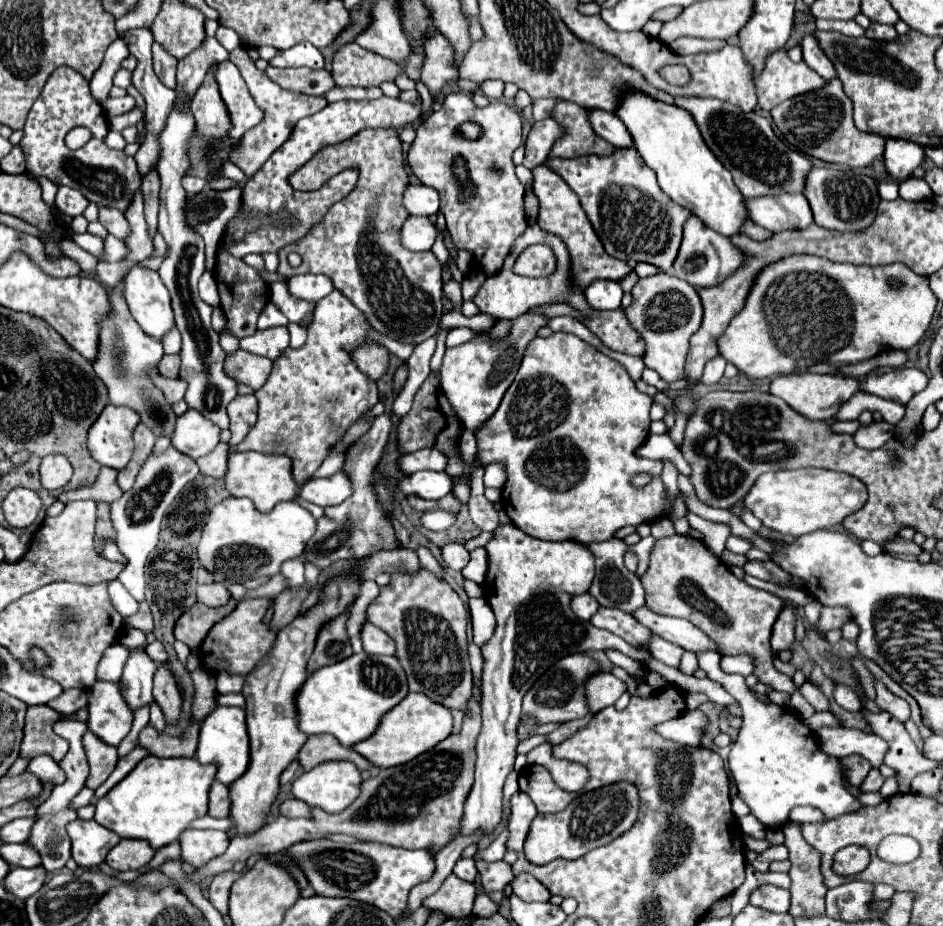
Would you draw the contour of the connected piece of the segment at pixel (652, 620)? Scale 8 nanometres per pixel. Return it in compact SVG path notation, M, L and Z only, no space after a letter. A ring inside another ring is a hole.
M646 606L636 610L634 618L638 618L638 622L648 626L652 632L662 636L664 640L668 640L668 642L672 642L672 644L676 644L676 646L680 646L684 650L690 650L694 654L700 654L700 652L720 652L718 644L714 640L710 640L704 632L700 632L688 620L660 616L660 614L650 612Z

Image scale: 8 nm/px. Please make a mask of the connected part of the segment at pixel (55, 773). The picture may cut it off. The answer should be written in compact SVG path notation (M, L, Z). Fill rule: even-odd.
M40 754L34 760L30 760L28 768L32 774L36 774L40 780L52 780L52 782L60 782L64 778L64 774L60 774L58 764L48 756L48 754Z

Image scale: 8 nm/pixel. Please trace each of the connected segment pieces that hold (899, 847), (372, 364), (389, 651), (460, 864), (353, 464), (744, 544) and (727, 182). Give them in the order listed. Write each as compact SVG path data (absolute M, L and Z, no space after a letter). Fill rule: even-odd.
M889 835L879 844L877 854L886 862L904 864L919 856L920 845L908 836Z
M362 344L360 348L354 348L352 352L352 360L356 362L358 370L362 374L366 374L370 380L378 382L390 364L390 352L384 346L378 344Z
M366 622L362 628L362 642L364 642L364 652L366 654L380 654L380 656L396 656L396 642L376 628L374 624Z
M458 858L456 866L454 866L454 874L462 880L468 880L468 882L474 882L476 878L476 864L472 858Z
M382 414L374 420L372 428L354 442L350 452L346 454L344 462L344 474L352 480L352 496L346 498L342 504L326 508L324 516L318 520L318 528L306 544L306 556L312 564L316 564L320 570L328 568L332 562L342 558L362 558L372 556L380 550L398 550L402 548L400 540L396 538L396 532L392 528L392 522L388 514L380 508L380 500L374 492L374 470L380 462L382 448L388 440L392 428L390 414Z
M730 536L728 542L726 542L726 548L728 548L730 552L736 552L736 554L746 554L746 552L752 548L752 544L750 544L748 540L742 540L742 538L736 538L736 536Z
M630 92L624 96L616 114L632 132L638 154L656 172L662 192L668 194L672 202L690 210L708 224L708 228L722 236L732 238L742 232L744 220L750 220L744 196L736 188L728 168L724 168L724 164L720 164L720 160L704 144L690 112L678 106L660 104L640 92Z

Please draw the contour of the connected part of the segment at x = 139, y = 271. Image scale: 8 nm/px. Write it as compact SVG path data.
M134 266L124 276L122 296L130 308L130 314L148 336L160 340L174 326L170 294L158 272Z

